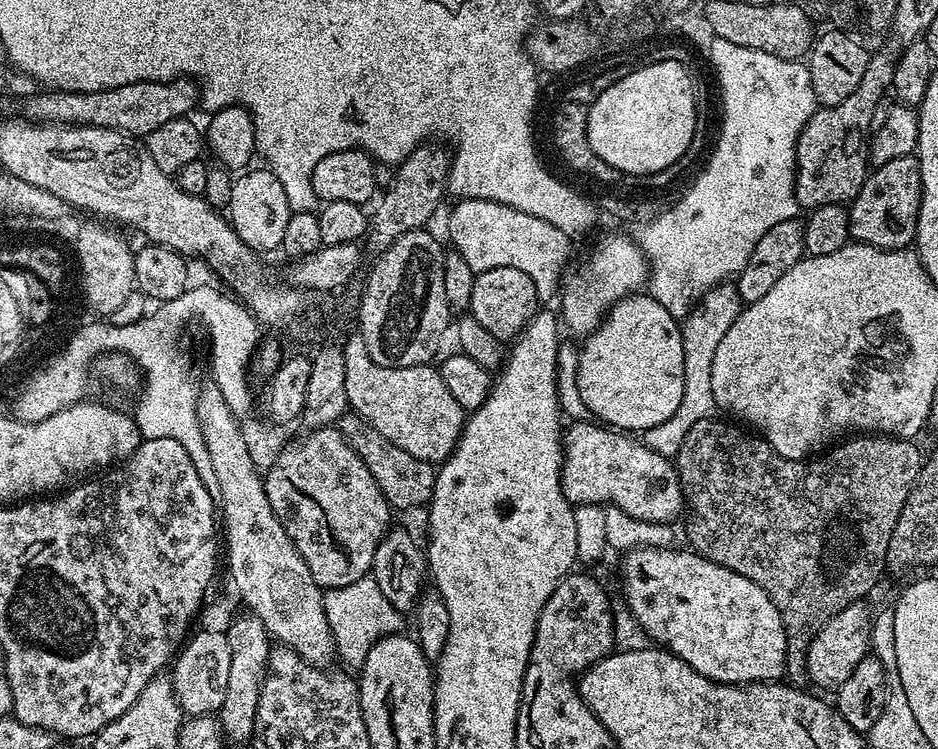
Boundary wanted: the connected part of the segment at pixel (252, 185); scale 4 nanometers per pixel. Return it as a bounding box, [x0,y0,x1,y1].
[226,166,293,254]

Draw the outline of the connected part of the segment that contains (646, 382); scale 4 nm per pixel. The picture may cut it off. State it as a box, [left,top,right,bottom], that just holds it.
[577,294,684,434]

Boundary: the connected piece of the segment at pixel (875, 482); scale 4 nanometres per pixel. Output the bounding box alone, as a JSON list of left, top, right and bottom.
[674,418,922,686]

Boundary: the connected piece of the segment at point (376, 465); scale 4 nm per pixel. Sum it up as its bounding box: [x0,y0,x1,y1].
[338,410,437,509]

